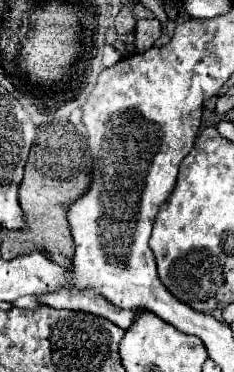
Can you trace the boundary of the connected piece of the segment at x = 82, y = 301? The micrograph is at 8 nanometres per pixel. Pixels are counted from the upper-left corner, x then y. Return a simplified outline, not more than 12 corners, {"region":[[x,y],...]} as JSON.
{"region":[[60,288],[38,296],[40,306],[90,312],[132,326],[142,308],[122,310],[94,288]]}

